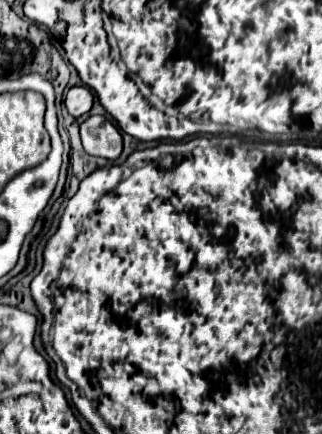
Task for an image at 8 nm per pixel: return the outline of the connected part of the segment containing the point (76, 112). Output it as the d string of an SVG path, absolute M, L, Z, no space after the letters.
M74 86L74 88L66 90L64 106L70 116L80 118L82 114L86 114L92 108L92 100L94 100L92 92L86 86Z

